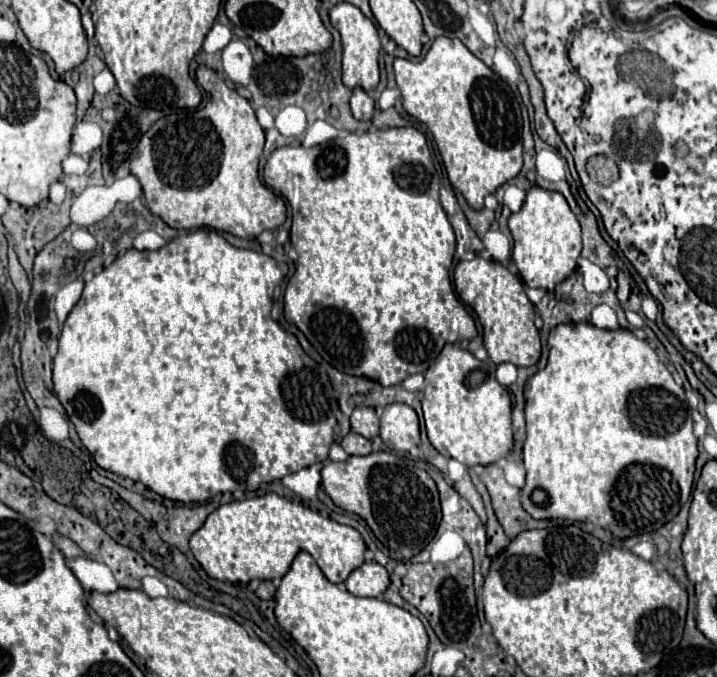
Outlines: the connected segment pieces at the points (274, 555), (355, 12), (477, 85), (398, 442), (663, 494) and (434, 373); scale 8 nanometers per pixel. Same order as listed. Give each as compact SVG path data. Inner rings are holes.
M266 493L266 495L262 495L262 497L244 499L244 501L232 501L232 503L220 505L218 509L214 509L214 511L208 515L208 521L204 521L204 525L202 525L202 527L192 535L190 549L192 549L192 553L194 553L194 557L196 557L196 561L204 567L204 571L206 571L210 577L220 579L220 581L226 581L226 579L228 579L230 583L248 583L248 581L252 581L252 579L280 579L280 577L284 577L284 575L286 575L286 571L288 571L288 567L290 567L292 559L298 555L298 551L308 551L308 553L316 559L318 567L322 569L322 573L326 575L326 579L328 579L328 581L332 581L332 583L344 583L344 581L346 581L346 577L348 577L356 567L360 567L360 565L364 563L366 543L364 543L362 535L360 535L356 529L352 529L352 527L348 527L348 525L340 525L340 523L336 523L334 519L331 519L329 510L325 505L324 508L321 509L312 509L310 503L311 502L304 503L298 500L289 500L284 497L280 497L280 495L276 495L276 493Z
M342 1L330 9L330 21L342 35L342 81L346 87L362 87L364 91L370 91L380 81L380 69L378 69L378 55L380 55L380 37L376 25L352 3Z
M436 37L426 57L418 63L396 57L394 73L406 113L426 123L432 131L452 187L464 195L472 209L482 209L484 197L514 179L522 169L522 115L512 89L456 37Z
M392 403L384 407L380 417L380 438L391 451L410 453L412 459L420 459L420 425L416 411L404 403Z
M592 323L580 325L558 325L550 331L548 337L548 363L542 371L532 375L524 385L526 397L526 441L524 441L524 465L526 465L526 485L522 487L522 507L534 519L572 519L572 521L590 521L598 527L608 527L614 537L626 539L634 535L646 535L668 521L672 521L680 511L680 501L688 501L694 469L698 457L698 439L692 431L692 425L684 425L688 417L688 401L684 389L674 381L672 373L664 363L660 363L656 351L644 341L638 339L628 329L598 329Z
M448 343L442 353L430 363L424 375L426 389L422 397L422 409L427 436L436 451L446 457L458 459L470 467L490 465L506 457L514 445L512 439L512 401L508 391L496 381L496 365L492 361L480 361L470 351Z

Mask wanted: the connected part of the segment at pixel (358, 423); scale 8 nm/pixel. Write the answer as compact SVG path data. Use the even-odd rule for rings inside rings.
M356 407L350 415L350 425L356 433L360 433L366 439L378 435L378 415L372 407Z

